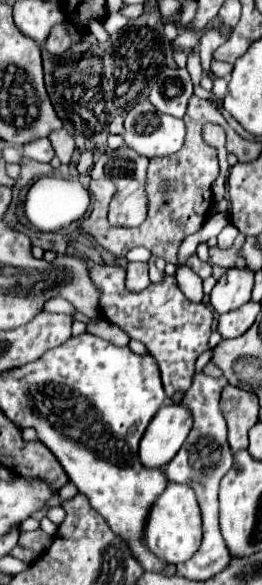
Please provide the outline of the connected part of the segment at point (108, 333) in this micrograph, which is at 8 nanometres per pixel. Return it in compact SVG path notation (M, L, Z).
M99 320L99 322L93 322L87 326L87 330L103 340L109 340L111 344L117 344L117 346L127 346L129 344L129 334L119 330L119 326L107 322L107 320Z

